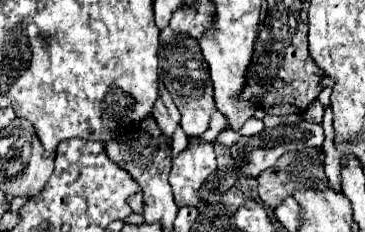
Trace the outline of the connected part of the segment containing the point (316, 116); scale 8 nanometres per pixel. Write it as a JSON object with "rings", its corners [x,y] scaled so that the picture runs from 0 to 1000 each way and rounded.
{"rings":[[[866,427],[833,483],[830,513],[844,526],[882,530],[888,496],[885,453]]]}

